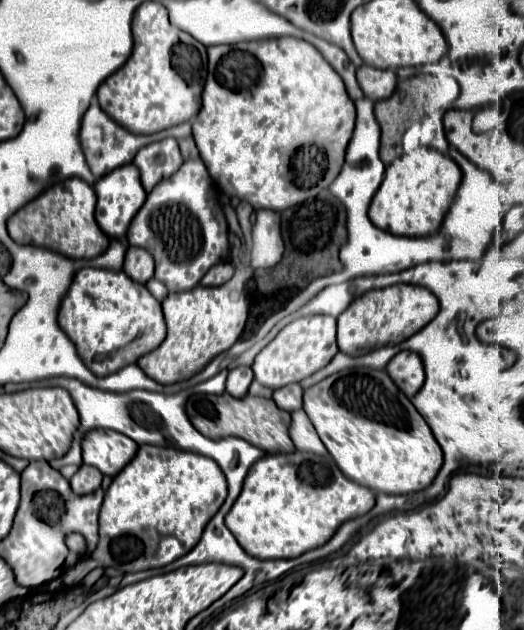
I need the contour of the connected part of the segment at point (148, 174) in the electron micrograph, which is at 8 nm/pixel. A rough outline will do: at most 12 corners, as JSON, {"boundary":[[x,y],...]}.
{"boundary":[[174,138],[138,150],[134,164],[150,192],[180,168]]}

